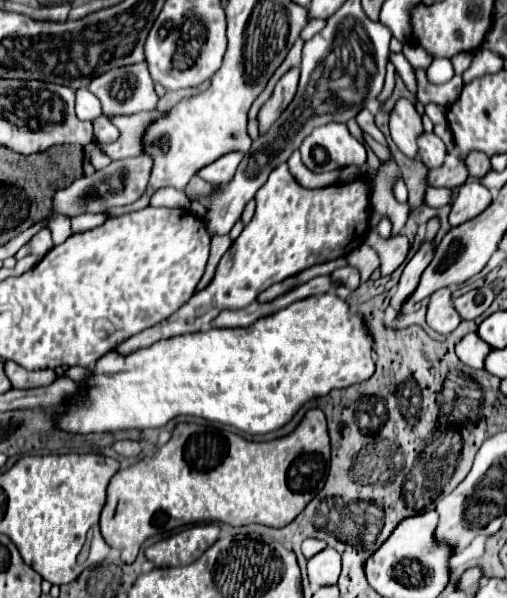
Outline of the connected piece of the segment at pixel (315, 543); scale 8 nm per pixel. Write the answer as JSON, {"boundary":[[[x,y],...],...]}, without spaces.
{"boundary":[[[305,539],[305,541],[303,541],[303,555],[305,555],[307,559],[311,559],[311,557],[317,555],[319,551],[323,551],[325,547],[327,547],[327,543],[321,541],[321,539]]]}

